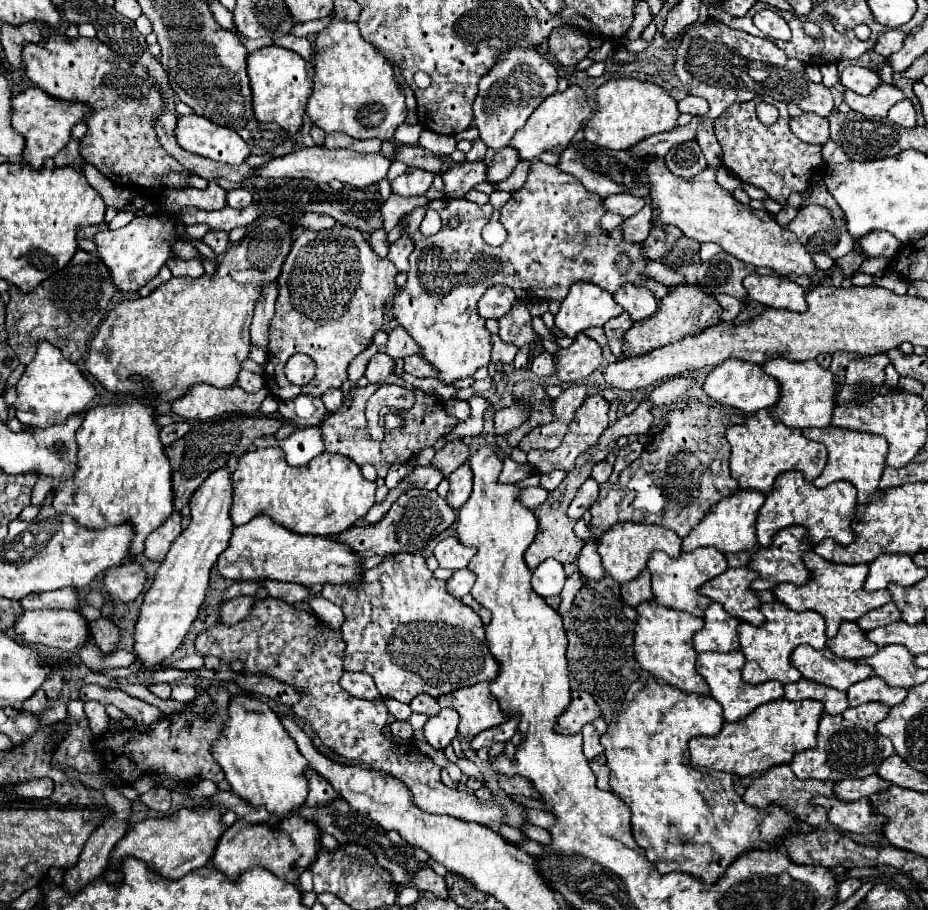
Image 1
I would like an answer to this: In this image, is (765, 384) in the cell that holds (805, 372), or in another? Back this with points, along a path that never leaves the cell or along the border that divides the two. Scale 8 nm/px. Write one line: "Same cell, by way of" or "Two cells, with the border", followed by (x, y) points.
Two cells, with the border (762, 364), (763, 371), (772, 375), (780, 383), (779, 401), (777, 401), (774, 407), (770, 408)

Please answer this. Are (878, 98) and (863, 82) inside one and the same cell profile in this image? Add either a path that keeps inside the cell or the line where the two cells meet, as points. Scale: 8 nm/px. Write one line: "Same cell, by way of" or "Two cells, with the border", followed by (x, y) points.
Two cells, with the border (844, 90), (853, 91), (854, 94), (865, 96), (869, 95), (869, 93), (871, 93), (873, 89), (876, 89), (882, 82)

